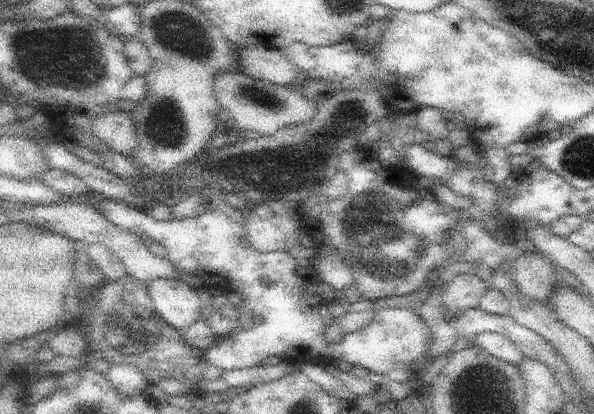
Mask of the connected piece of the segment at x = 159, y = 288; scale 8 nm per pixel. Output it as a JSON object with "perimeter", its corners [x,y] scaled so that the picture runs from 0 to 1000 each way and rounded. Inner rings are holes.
{"perimeter":[[[258,674],[249,688],[249,708],[264,754],[291,792],[310,804],[340,761],[340,734],[333,700],[301,676]]]}

